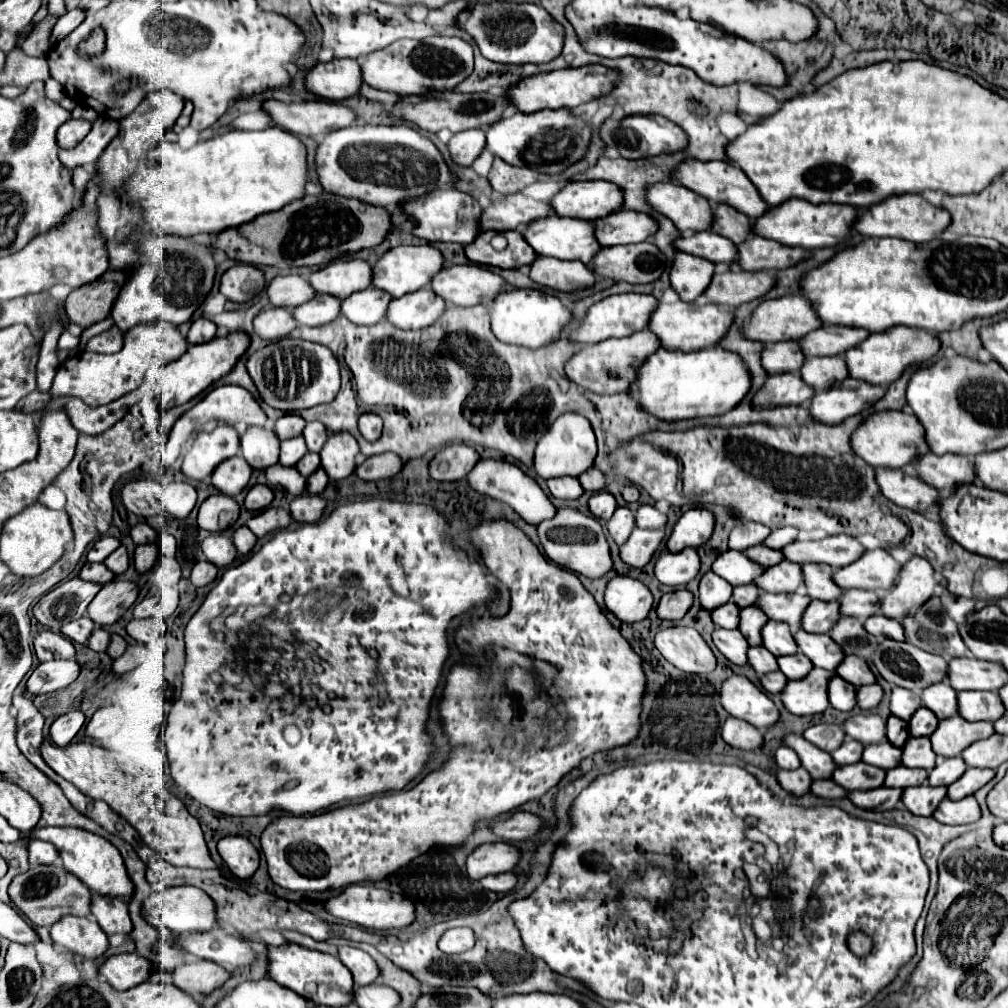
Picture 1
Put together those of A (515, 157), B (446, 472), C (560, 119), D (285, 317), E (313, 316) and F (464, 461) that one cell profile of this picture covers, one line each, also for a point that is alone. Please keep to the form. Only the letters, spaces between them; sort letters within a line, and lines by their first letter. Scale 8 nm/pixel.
A C
B F
D
E

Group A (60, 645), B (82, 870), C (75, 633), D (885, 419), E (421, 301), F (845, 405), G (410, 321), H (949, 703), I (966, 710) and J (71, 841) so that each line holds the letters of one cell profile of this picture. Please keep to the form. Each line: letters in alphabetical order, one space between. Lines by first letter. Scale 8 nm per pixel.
A
B J
C
D
E G
F
H
I

